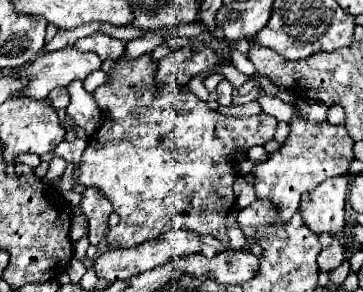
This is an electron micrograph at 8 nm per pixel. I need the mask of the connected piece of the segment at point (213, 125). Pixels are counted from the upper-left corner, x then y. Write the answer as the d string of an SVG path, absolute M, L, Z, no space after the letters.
M150 54L138 58L122 56L110 70L110 80L96 88L96 104L104 112L100 128L88 138L82 160L78 162L78 176L64 174L70 184L94 186L104 192L112 202L114 212L120 214L118 226L108 230L108 244L116 248L132 248L146 240L154 240L172 228L190 228L198 234L212 234L220 240L222 250L228 250L226 216L234 208L232 184L226 184L226 164L232 164L236 152L246 152L252 146L264 146L272 140L272 128L276 120L268 114L258 116L222 116L206 102L194 96L184 84L158 84L156 82L158 60Z

